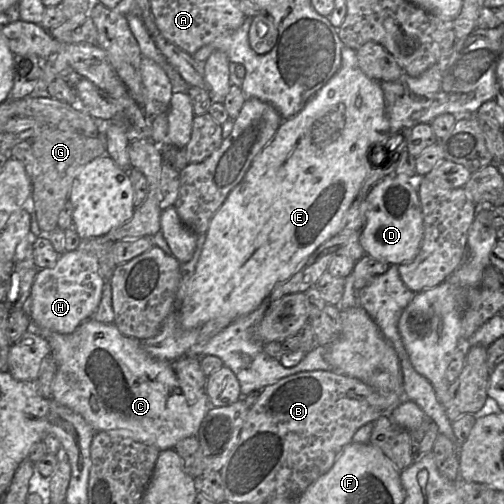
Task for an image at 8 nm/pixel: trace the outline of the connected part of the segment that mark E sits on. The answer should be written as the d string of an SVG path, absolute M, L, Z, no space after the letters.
M344 45L339 70L306 103L304 108L292 118L283 120L275 136L252 162L243 179L230 191L219 210L212 217L206 239L194 272L185 286L184 299L176 305L179 323L185 330L195 329L216 319L228 318L231 322L251 313L269 296L280 283L296 273L307 258L324 242L338 235L345 225L346 214L356 199L363 182L373 168L370 160L371 150L391 136L389 120L385 112L385 101L380 81L368 77L359 67L355 49Z

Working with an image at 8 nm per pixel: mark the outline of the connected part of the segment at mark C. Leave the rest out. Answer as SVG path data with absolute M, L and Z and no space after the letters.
M93 317L84 321L73 333L61 334L43 330L30 319L29 331L40 334L51 346L51 354L57 364L52 385L52 398L80 414L98 431L129 437L154 446L160 451L173 449L182 439L196 437L205 415L210 409L206 394L190 403L178 382L173 363L150 356L141 340L123 335L114 323L103 323Z

